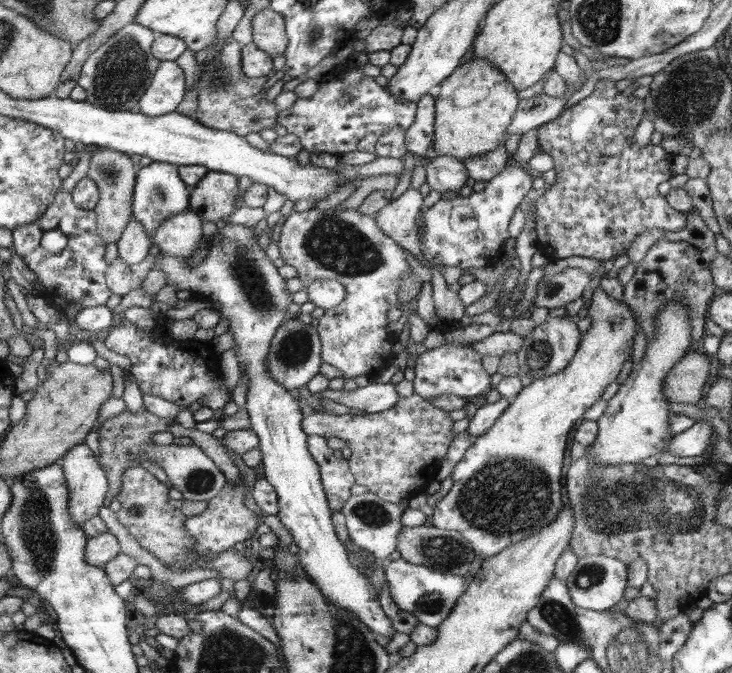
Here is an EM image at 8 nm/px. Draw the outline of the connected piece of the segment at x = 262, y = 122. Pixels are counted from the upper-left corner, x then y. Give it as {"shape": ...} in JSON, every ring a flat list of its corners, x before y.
{"shape":[[232,37,225,41,219,56,202,62,202,75,190,87,198,96,196,120,213,129,238,133,245,137,250,132,273,128,278,124,280,111,276,103,269,102,266,92,272,81,265,75,260,78,246,76,242,70,242,44]]}

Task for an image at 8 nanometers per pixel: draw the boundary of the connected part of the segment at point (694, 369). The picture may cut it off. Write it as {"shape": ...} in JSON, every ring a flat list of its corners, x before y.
{"shape":[[690,350,681,362,669,372,663,382,663,390,670,402,698,404,702,400,702,388,710,376,708,354]]}

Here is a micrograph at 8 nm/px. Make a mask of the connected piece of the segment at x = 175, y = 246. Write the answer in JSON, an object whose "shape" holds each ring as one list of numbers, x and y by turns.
{"shape":[[189,208,169,216,153,234,155,250,170,256,192,256,202,240,202,218]]}

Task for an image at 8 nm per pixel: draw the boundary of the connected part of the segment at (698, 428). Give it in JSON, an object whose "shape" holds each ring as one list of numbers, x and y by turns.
{"shape":[[708,421,695,422,690,429,676,434,673,442,669,444,669,448,663,452,682,458,684,456,700,456,708,450,708,445,712,444,712,434,714,433,715,431]]}

